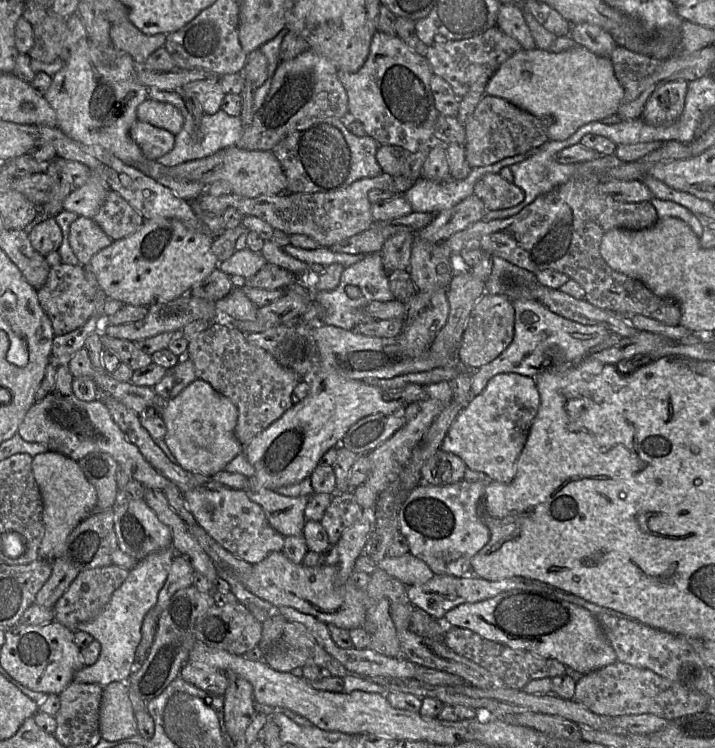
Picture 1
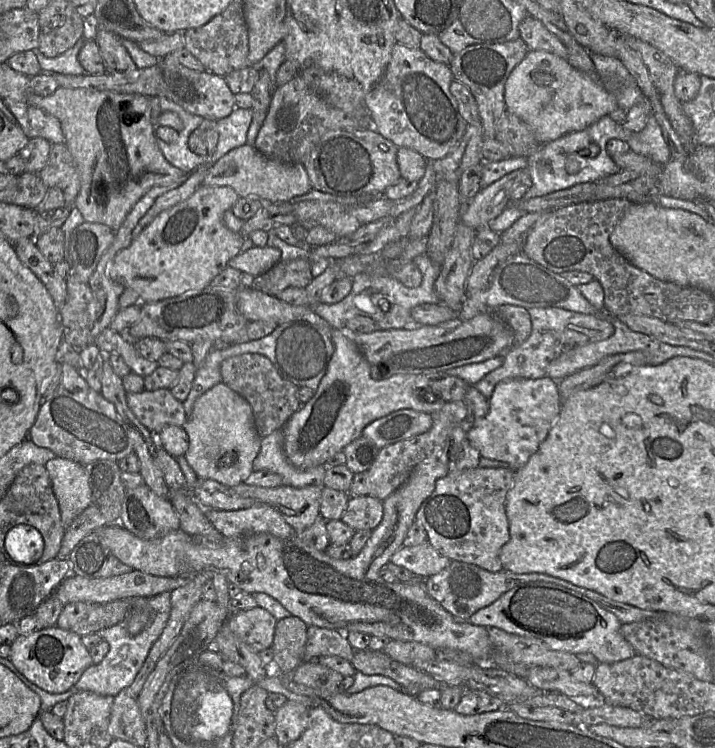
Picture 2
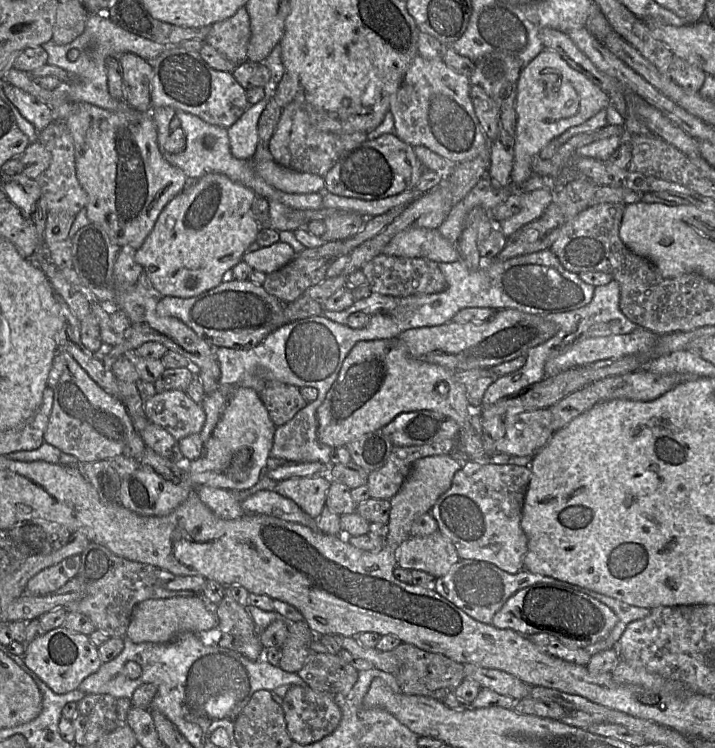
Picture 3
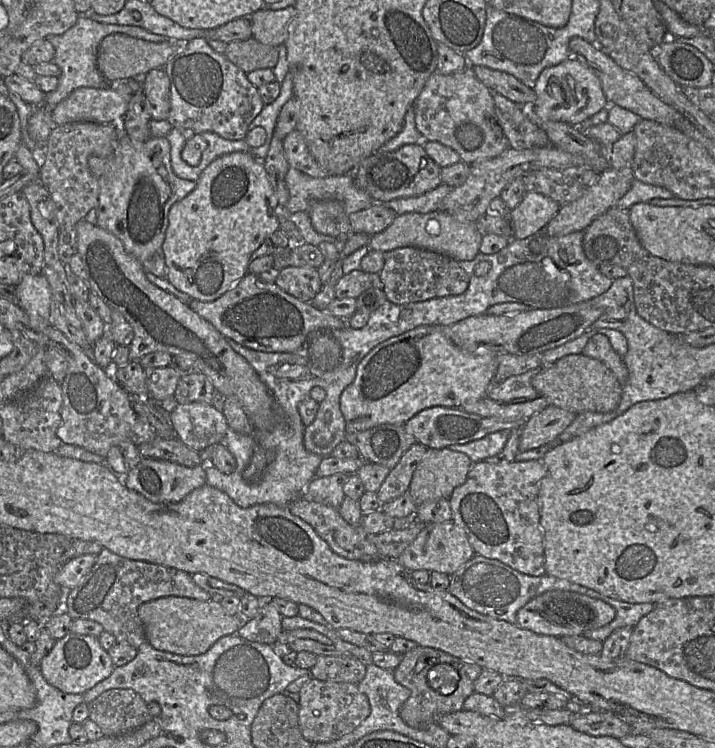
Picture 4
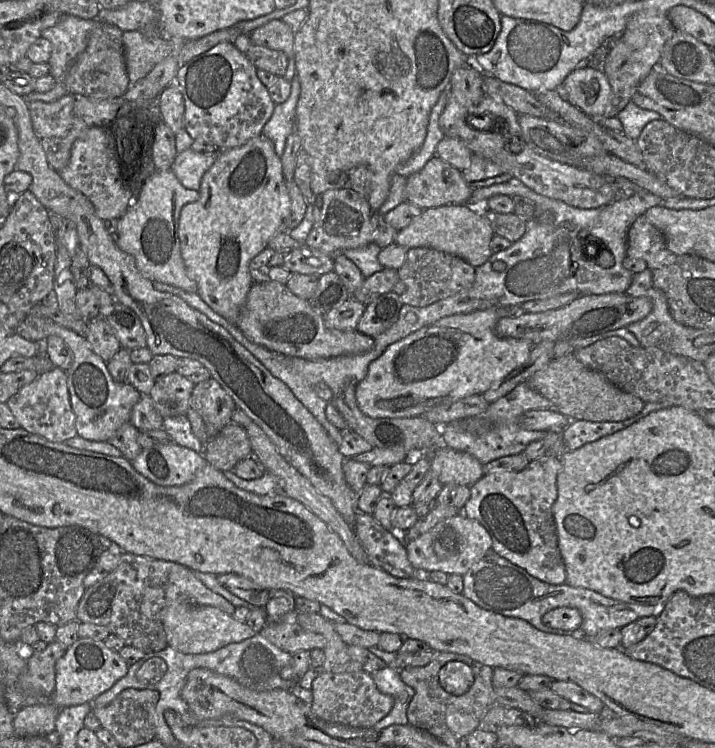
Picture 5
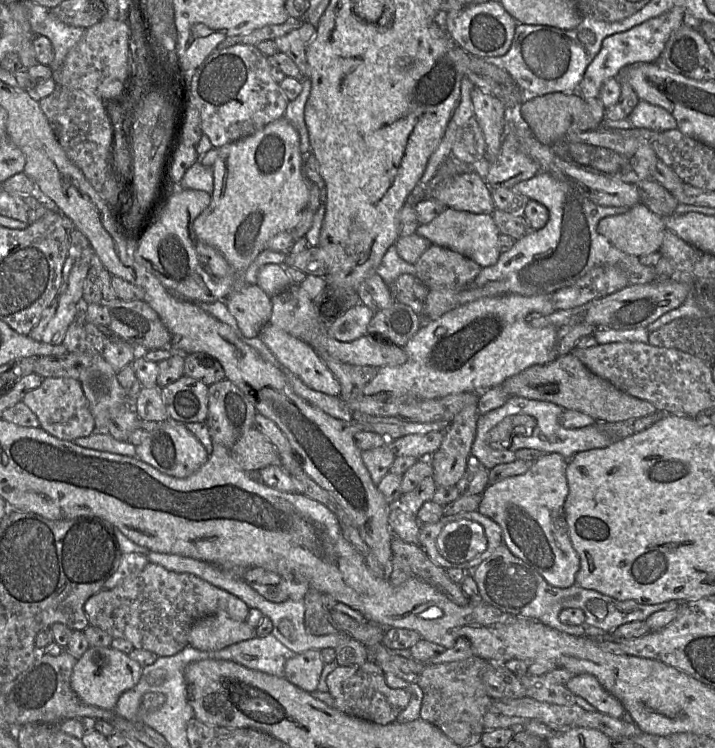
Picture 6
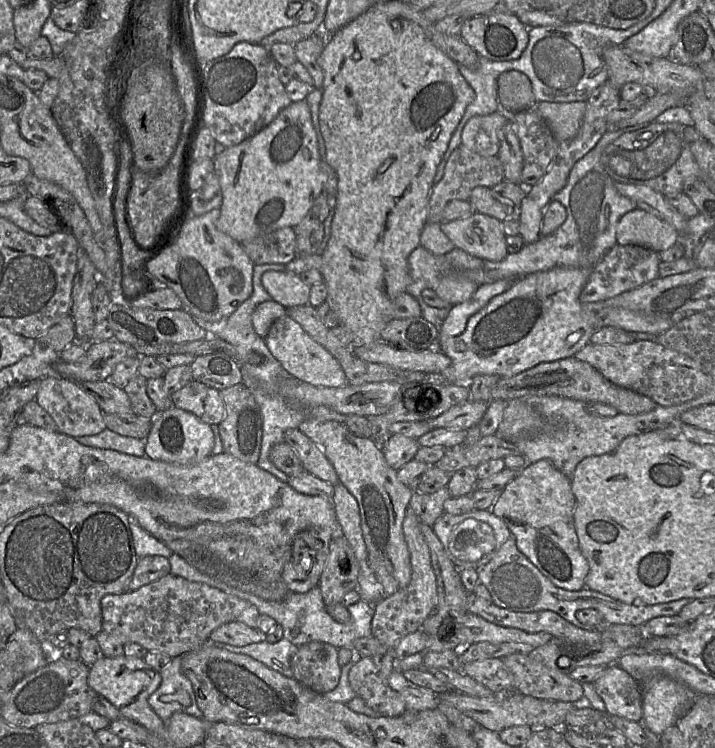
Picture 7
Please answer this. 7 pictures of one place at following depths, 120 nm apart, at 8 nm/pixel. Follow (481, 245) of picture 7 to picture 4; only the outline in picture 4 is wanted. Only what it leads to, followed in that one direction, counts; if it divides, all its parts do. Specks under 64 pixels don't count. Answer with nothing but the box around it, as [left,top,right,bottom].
[369,212,483,261]

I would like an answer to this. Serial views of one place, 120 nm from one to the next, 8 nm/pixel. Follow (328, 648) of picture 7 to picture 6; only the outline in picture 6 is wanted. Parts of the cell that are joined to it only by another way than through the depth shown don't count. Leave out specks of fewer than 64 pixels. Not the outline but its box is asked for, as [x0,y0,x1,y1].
[285,650,324,693]

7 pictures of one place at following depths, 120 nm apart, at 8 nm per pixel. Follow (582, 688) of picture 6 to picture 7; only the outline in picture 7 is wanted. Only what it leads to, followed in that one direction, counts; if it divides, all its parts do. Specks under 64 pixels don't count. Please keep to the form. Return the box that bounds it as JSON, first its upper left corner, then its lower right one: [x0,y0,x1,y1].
[593,665,642,722]

